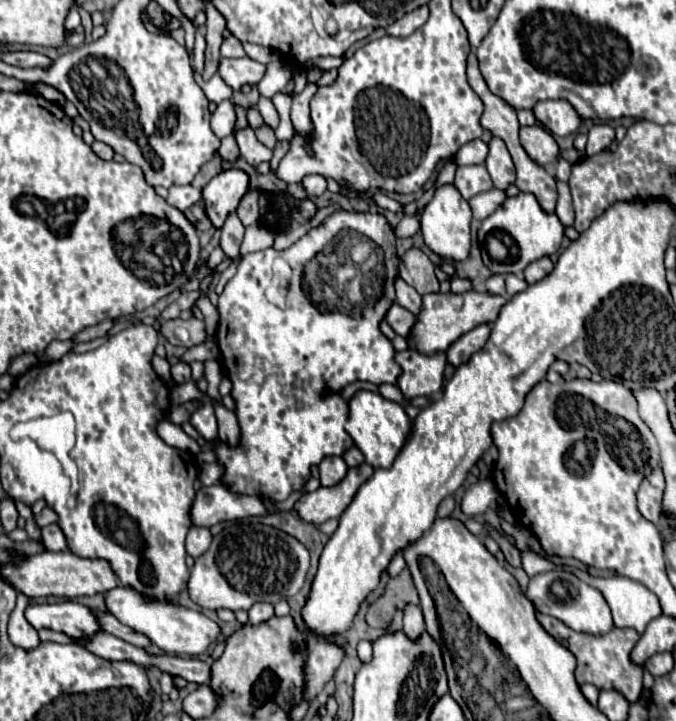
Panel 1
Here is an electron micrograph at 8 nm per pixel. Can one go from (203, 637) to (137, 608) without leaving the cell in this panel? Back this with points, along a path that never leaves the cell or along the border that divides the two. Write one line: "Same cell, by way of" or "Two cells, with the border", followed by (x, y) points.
Same cell, by way of (170, 627)

